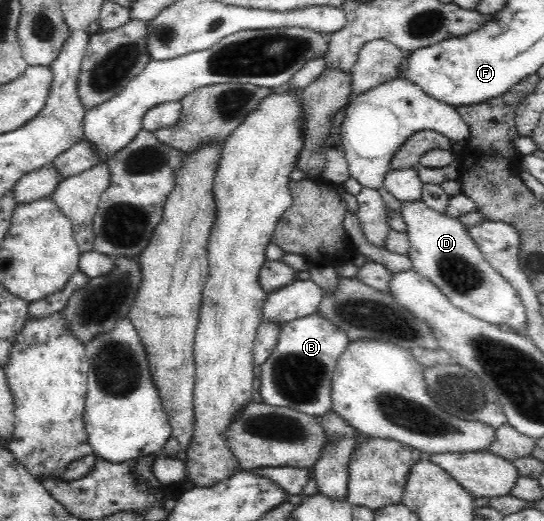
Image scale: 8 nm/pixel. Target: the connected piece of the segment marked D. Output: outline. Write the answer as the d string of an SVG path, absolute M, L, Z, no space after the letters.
M425 202L404 203L403 218L407 224L410 248L407 256L415 271L431 282L451 303L477 319L498 326L505 323L516 334L526 335L526 307L515 289L483 257L469 229L460 219L432 211Z

